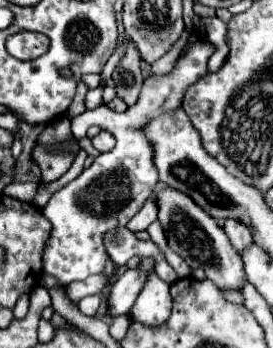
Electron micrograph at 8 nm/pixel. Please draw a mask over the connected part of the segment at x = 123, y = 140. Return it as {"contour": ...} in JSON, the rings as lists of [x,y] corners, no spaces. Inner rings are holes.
{"contour":[[[207,41],[195,43],[195,47],[191,47],[185,57],[177,59],[169,75],[149,75],[149,79],[143,83],[137,103],[127,107],[123,113],[115,113],[107,105],[101,105],[71,119],[71,130],[75,138],[85,137],[91,126],[99,125],[111,131],[113,137],[117,137],[117,147],[101,153],[89,169],[83,169],[83,173],[75,181],[59,189],[41,209],[53,225],[53,233],[43,255],[43,271],[55,275],[59,283],[69,285],[73,281],[85,281],[89,275],[101,273],[105,269],[109,255],[103,245],[103,235],[115,227],[125,227],[127,221],[151,197],[159,181],[155,163],[151,159],[151,143],[147,143],[147,137],[143,135],[143,131],[139,131],[139,127],[143,127],[143,123],[151,119],[151,115],[159,115],[159,111],[173,111],[181,105],[183,91],[187,91],[187,87],[195,83],[199,75],[207,73],[207,61],[213,51],[215,45]]]}

